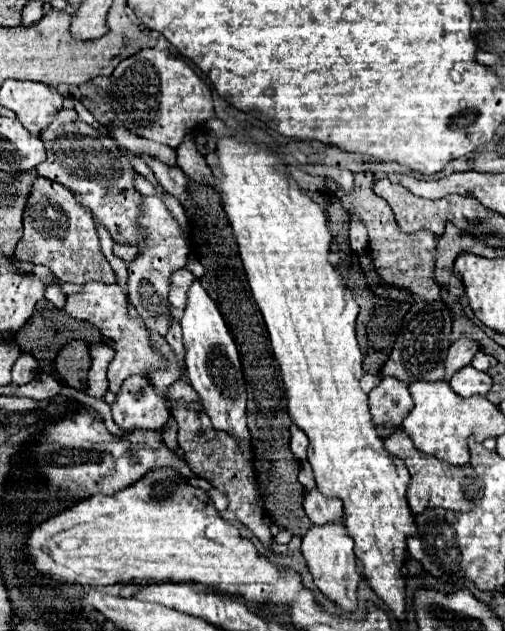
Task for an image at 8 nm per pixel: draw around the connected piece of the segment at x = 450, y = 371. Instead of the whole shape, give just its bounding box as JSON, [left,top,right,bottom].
[444,337,478,383]

